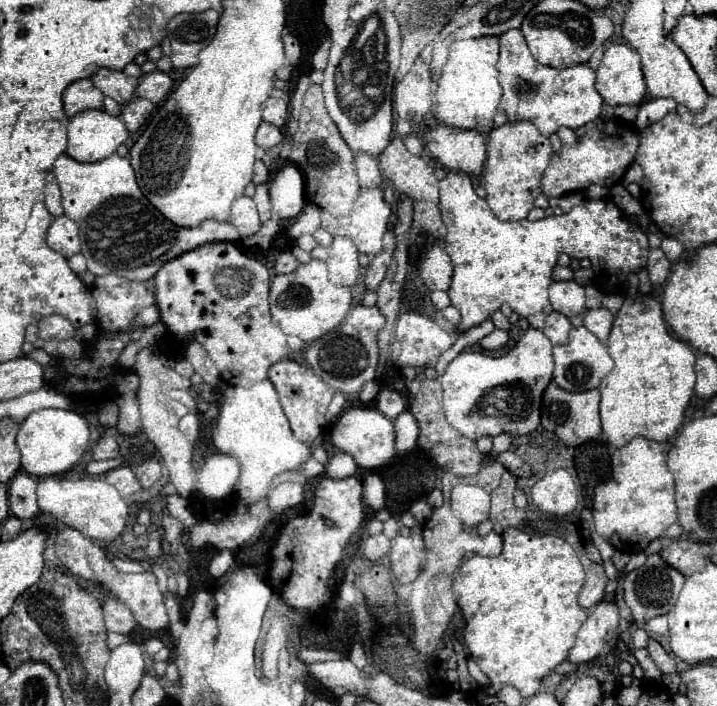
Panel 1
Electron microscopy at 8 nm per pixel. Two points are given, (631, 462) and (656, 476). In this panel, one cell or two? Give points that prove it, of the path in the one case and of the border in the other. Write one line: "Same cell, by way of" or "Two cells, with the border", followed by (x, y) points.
Same cell, by way of (639, 476)

